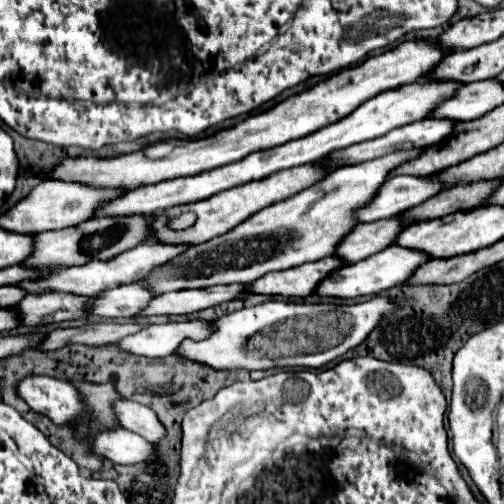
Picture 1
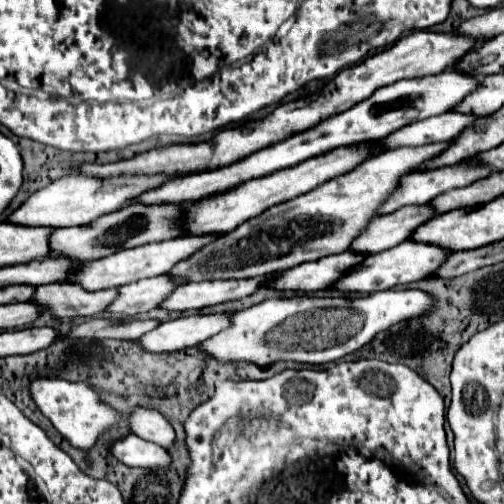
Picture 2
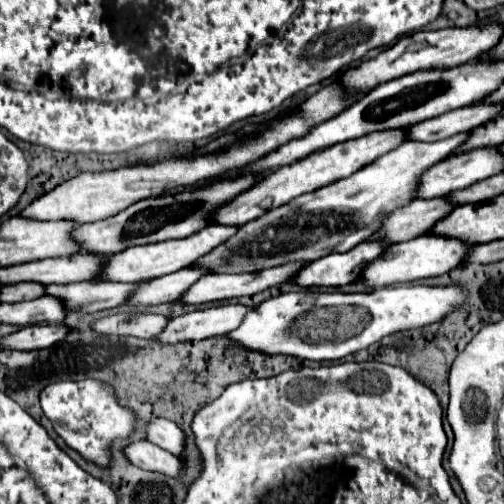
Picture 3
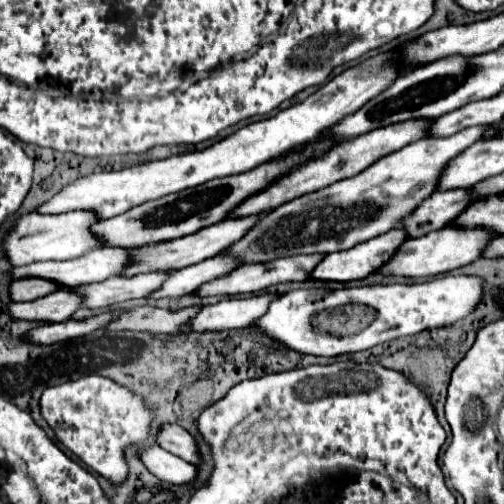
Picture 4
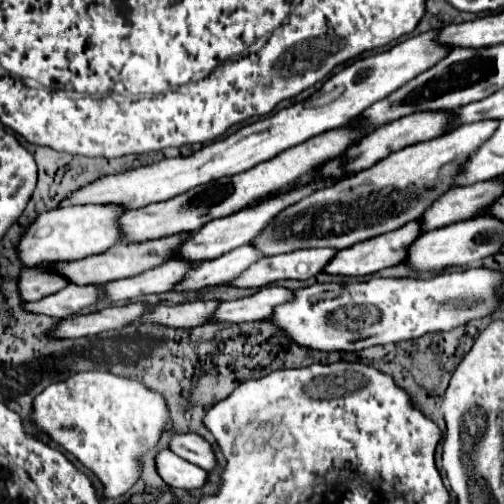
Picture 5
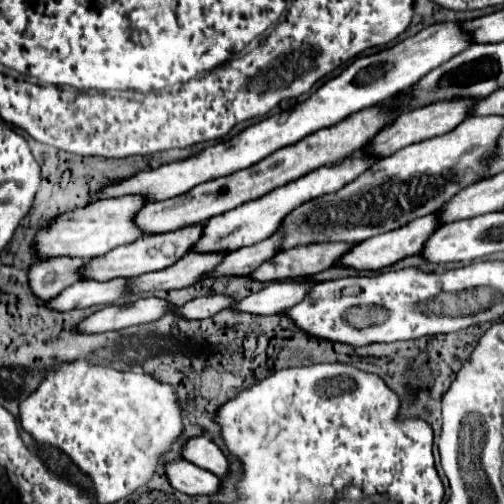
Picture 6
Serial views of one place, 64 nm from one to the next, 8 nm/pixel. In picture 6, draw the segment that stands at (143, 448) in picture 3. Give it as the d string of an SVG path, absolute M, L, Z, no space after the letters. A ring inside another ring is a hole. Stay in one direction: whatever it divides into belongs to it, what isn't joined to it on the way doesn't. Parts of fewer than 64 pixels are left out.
M184 458L166 462L164 472L166 472L172 488L176 488L184 494L190 494L190 496L214 494L220 486L218 476L214 476L212 472L208 472L200 466L194 466L192 462L188 462Z

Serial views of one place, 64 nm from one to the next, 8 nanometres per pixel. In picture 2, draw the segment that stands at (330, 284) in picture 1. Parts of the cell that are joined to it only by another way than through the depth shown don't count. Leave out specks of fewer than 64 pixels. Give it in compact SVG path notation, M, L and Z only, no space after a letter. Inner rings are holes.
M406 240L394 248L388 248L384 252L366 256L360 264L356 264L350 272L346 272L344 276L340 276L340 280L336 280L336 284L330 286L330 290L338 290L338 292L362 292L362 294L372 294L378 290L390 290L394 286L400 284L410 284L422 278L432 276L432 272L450 256L448 250L432 246L432 244L416 244L412 240Z

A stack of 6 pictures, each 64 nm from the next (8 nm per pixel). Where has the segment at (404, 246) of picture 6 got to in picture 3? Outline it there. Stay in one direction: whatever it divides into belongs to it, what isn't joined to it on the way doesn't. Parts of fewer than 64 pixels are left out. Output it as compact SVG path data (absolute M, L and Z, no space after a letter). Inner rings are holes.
M364 242L352 248L352 252L324 256L314 262L306 262L304 270L296 274L294 284L302 288L328 288L328 286L344 286L354 282L360 276L360 270L376 260L386 250L384 242Z

